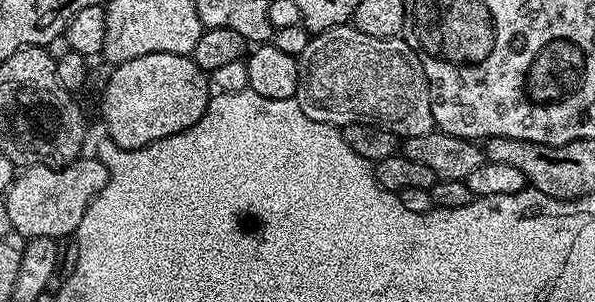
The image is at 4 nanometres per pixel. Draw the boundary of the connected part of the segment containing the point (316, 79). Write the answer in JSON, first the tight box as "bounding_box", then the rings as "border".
{"bounding_box":[294,24,434,139],"border":[[[351,24],[340,25],[336,29],[327,29],[325,33],[315,34],[309,40],[306,51],[302,51],[298,60],[300,62],[300,74],[298,75],[298,91],[294,99],[300,104],[302,111],[306,115],[310,115],[310,119],[337,127],[343,127],[350,123],[370,123],[390,130],[400,139],[425,135],[425,133],[434,129],[434,115],[430,111],[430,87],[426,79],[426,71],[422,71],[422,63],[418,59],[418,55],[408,46],[408,42],[404,40],[403,36],[391,37],[390,39],[374,39],[374,35],[362,35],[362,31],[353,29]]]}

